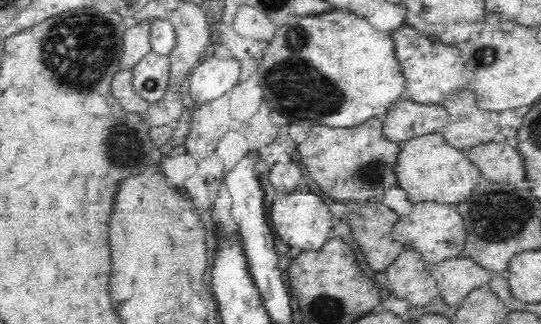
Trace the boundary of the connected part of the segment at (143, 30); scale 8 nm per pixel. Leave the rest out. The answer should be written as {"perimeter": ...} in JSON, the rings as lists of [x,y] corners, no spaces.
{"perimeter":[[[152,18],[138,20],[134,27],[128,28],[123,35],[123,53],[120,70],[134,67],[152,51],[150,35]]]}

